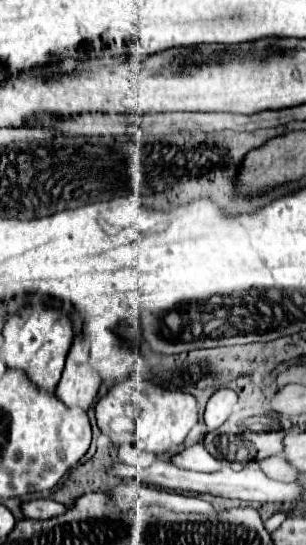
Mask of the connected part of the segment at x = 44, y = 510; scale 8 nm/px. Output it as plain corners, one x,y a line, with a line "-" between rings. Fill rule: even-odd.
28,500
22,504
22,514
26,518
34,518
34,520
46,520
46,518
54,518
58,514
62,514
66,510
64,504
56,502
56,500

